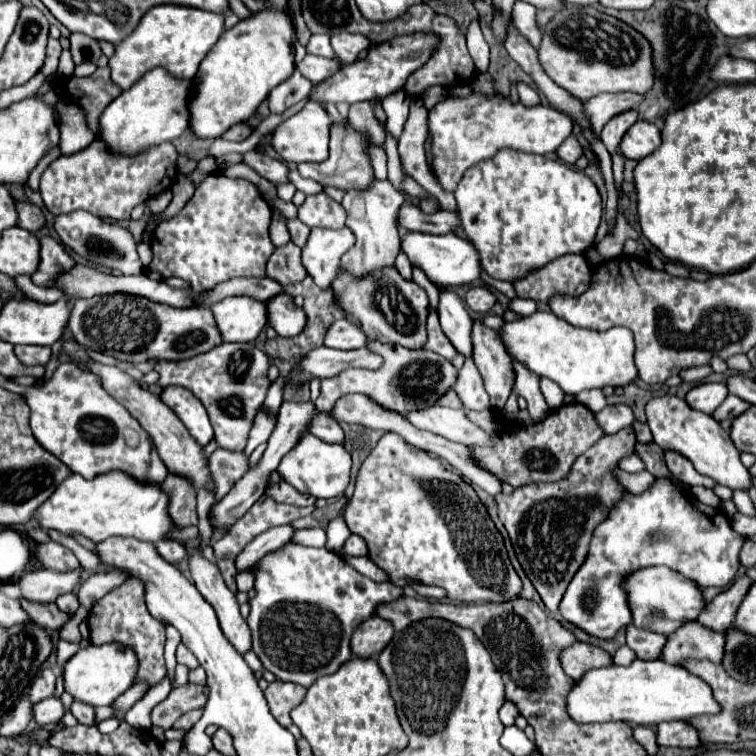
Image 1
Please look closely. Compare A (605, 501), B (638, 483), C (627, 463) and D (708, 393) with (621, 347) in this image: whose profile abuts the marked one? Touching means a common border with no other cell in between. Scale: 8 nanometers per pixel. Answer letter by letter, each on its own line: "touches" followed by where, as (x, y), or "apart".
A: apart
B: apart
C: apart
D: apart

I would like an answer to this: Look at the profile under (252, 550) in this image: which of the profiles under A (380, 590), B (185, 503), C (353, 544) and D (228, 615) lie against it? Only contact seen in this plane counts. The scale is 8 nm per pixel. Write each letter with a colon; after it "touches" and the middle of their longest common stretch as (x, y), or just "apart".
A: touches (268, 553)
B: apart
C: apart
D: apart

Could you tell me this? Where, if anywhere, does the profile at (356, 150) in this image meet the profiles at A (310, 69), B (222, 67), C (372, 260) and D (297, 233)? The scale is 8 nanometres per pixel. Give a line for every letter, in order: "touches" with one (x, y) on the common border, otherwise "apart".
A: apart
B: apart
C: touches (361, 188)
D: apart

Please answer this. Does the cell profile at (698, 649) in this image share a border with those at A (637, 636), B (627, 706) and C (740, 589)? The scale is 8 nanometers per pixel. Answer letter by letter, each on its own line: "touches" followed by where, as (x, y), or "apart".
A: touches (664, 645)
B: touches (671, 663)
C: touches (709, 628)

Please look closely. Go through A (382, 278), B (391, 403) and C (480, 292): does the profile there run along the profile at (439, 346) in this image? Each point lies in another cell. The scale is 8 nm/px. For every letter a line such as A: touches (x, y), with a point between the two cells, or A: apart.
A: touches (426, 327)
B: touches (437, 353)
C: apart

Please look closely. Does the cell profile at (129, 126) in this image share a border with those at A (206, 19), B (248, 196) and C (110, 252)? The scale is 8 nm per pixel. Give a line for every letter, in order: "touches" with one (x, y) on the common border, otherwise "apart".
A: touches (163, 69)
B: apart
C: apart

